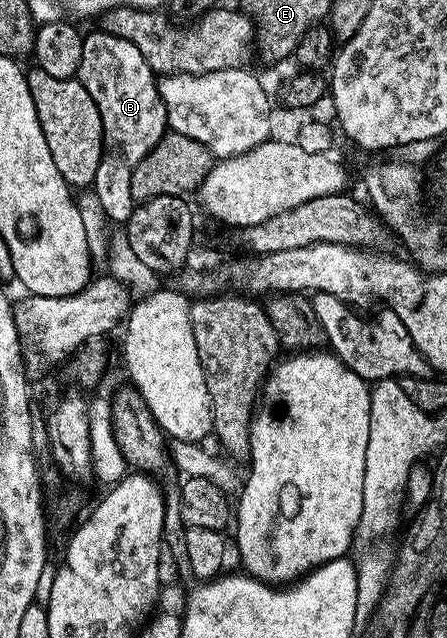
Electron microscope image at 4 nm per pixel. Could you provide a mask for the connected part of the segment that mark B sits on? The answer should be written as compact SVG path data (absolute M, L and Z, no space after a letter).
M105 30L86 32L76 79L92 94L102 119L102 157L92 191L100 198L110 222L125 225L136 201L132 198L132 170L160 142L168 130L166 107L158 93L156 74L132 42Z

